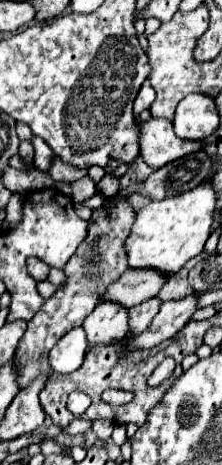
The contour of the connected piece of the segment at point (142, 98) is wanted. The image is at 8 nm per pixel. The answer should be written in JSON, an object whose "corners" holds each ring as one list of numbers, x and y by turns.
{"corners":[[145,80,143,86,141,86,141,90,139,90,139,94,137,94,137,98,135,98,133,110,135,110,135,112,143,112,145,108,149,108,149,106,153,104,153,100,155,100,155,90,153,90,153,86,149,84,149,80]]}

